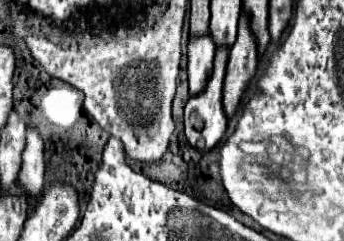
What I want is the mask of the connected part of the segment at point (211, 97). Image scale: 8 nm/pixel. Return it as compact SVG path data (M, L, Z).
M219 47L215 51L215 61L213 61L213 73L205 85L205 89L197 95L193 95L187 105L185 105L185 137L189 141L191 147L195 149L201 149L201 151L209 151L213 149L225 129L227 129L227 115L223 111L223 79L225 79L225 67L227 67L227 57L229 57L229 51L227 47Z

